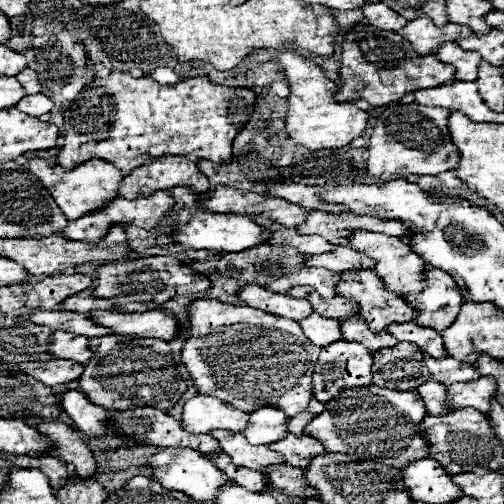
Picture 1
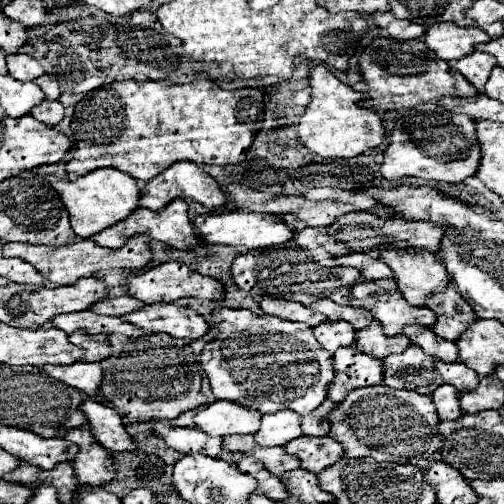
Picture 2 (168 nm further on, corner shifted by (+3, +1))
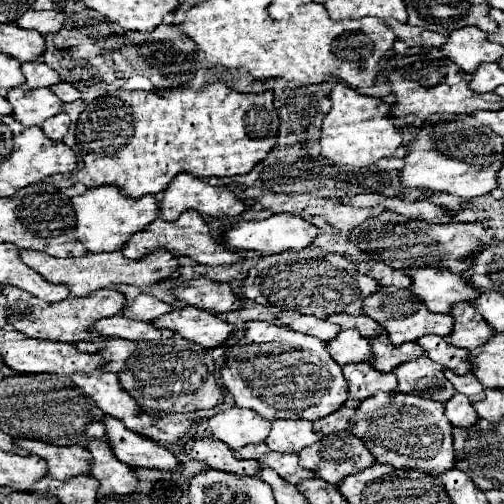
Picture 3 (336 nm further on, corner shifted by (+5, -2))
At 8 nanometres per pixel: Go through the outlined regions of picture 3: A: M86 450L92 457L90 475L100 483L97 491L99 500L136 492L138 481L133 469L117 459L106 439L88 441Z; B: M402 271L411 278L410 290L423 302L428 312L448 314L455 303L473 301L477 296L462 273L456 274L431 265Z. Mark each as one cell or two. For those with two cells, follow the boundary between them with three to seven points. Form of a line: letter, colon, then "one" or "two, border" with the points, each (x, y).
A: one
B: one

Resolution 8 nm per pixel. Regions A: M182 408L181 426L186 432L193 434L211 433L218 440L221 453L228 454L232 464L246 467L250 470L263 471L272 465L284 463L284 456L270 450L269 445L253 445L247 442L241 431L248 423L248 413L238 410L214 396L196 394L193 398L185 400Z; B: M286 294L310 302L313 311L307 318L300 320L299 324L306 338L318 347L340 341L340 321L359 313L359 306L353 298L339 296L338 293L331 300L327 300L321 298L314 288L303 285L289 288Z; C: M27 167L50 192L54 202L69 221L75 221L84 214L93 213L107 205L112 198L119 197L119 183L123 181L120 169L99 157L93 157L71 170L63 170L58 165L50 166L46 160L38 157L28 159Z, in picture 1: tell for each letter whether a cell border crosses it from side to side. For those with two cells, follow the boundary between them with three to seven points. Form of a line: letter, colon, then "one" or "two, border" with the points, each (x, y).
A: two, border (210, 432), (216, 428), (240, 432)
B: two, border (312, 311), (326, 317), (339, 321)
C: one

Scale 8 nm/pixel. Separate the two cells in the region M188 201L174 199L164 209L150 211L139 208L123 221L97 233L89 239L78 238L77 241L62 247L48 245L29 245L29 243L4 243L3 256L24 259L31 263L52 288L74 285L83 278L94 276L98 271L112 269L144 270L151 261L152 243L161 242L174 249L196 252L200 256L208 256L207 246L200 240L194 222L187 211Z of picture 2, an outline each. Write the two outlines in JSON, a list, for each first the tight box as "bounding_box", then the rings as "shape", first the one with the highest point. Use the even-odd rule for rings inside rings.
[{"bounding_box":[90,199,210,256],"shape":[[[174,199],[174,201],[169,202],[169,205],[159,211],[139,208],[130,213],[129,217],[126,217],[123,221],[109,226],[107,229],[101,231],[101,233],[97,233],[97,235],[90,238],[100,247],[119,249],[128,242],[130,237],[146,235],[153,240],[153,243],[161,242],[174,249],[196,252],[200,256],[208,256],[210,251],[208,251],[207,246],[203,245],[203,242],[200,240],[200,236],[196,232],[196,227],[194,227],[194,222],[190,220],[187,214],[188,209],[188,201],[183,199]]]},{"bounding_box":[3,235,153,288],"shape":[[[146,235],[130,237],[122,248],[111,249],[100,247],[89,239],[78,238],[77,241],[62,247],[48,247],[48,245],[29,245],[29,243],[4,243],[3,256],[7,258],[24,259],[31,263],[52,288],[74,285],[83,278],[94,276],[98,271],[112,269],[144,270],[151,261],[153,240]]]}]

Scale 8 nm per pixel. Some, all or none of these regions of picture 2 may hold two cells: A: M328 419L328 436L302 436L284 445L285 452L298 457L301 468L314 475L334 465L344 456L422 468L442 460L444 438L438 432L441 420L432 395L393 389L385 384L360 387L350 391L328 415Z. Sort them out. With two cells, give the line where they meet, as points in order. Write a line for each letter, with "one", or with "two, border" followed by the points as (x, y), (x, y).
A: two, border (328, 436), (332, 436), (342, 446), (345, 455)

